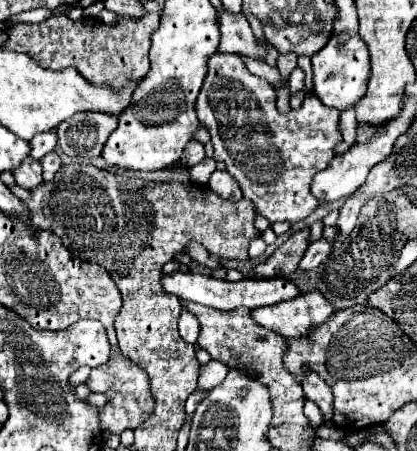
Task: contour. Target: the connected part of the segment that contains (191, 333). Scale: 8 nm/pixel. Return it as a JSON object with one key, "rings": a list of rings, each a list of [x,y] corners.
{"rings":[[[182,308],[182,314],[180,314],[180,336],[190,342],[190,344],[196,344],[198,340],[198,332],[200,332],[200,324],[198,324],[198,318],[192,316],[192,312],[188,312],[186,308]]]}

